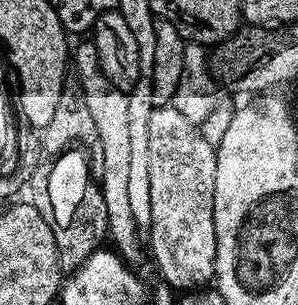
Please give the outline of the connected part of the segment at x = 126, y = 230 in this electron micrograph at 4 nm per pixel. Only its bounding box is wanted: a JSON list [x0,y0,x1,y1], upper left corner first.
[72,39,144,263]

